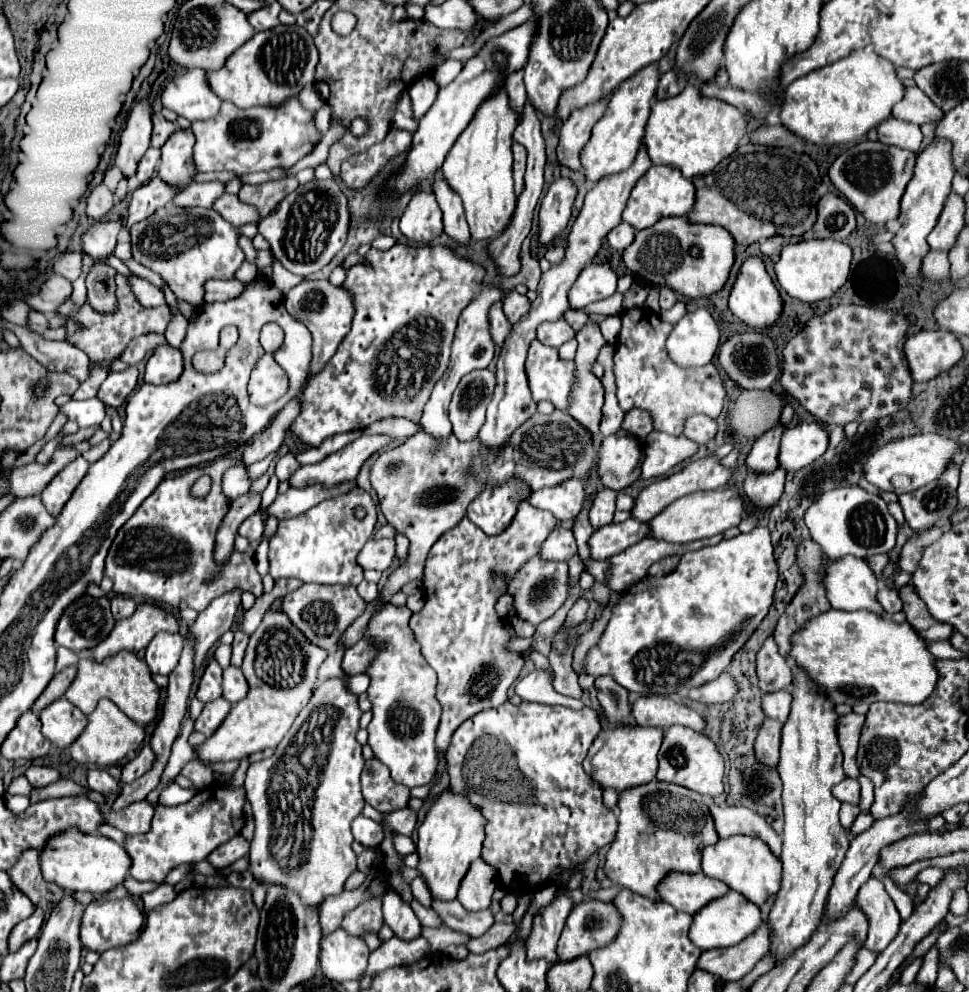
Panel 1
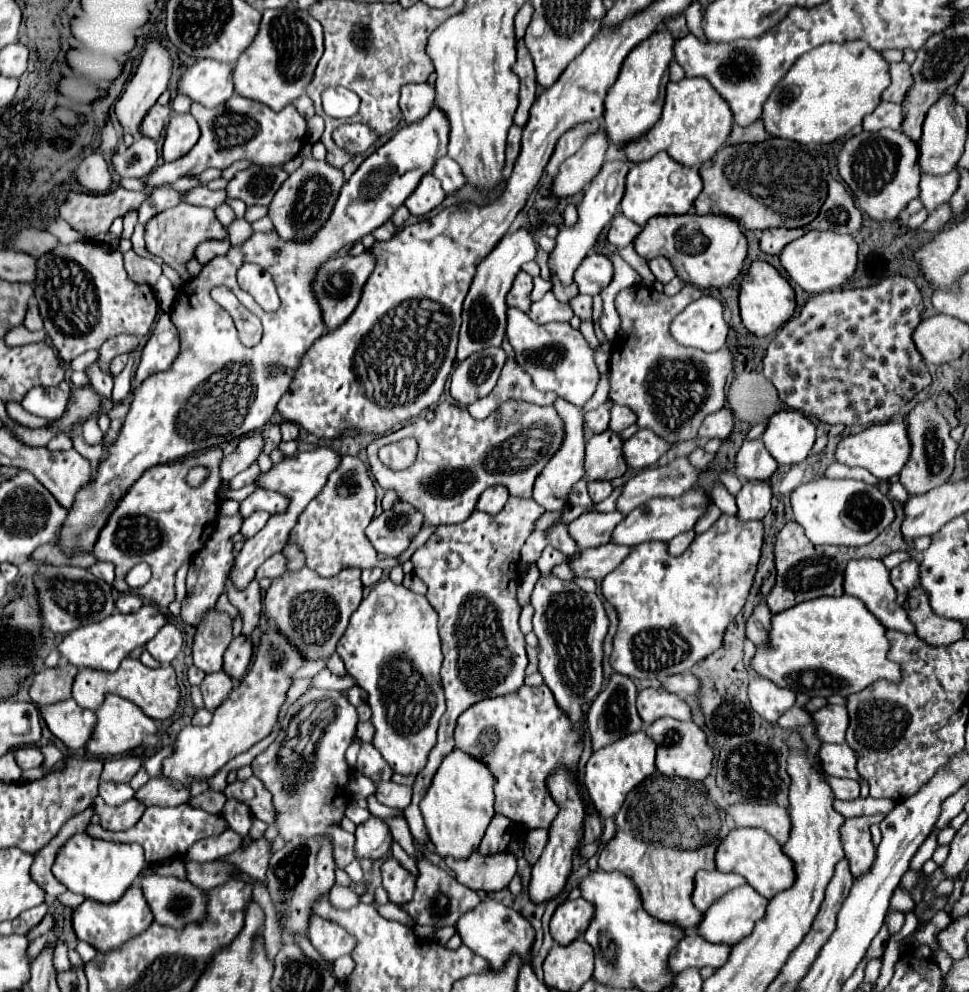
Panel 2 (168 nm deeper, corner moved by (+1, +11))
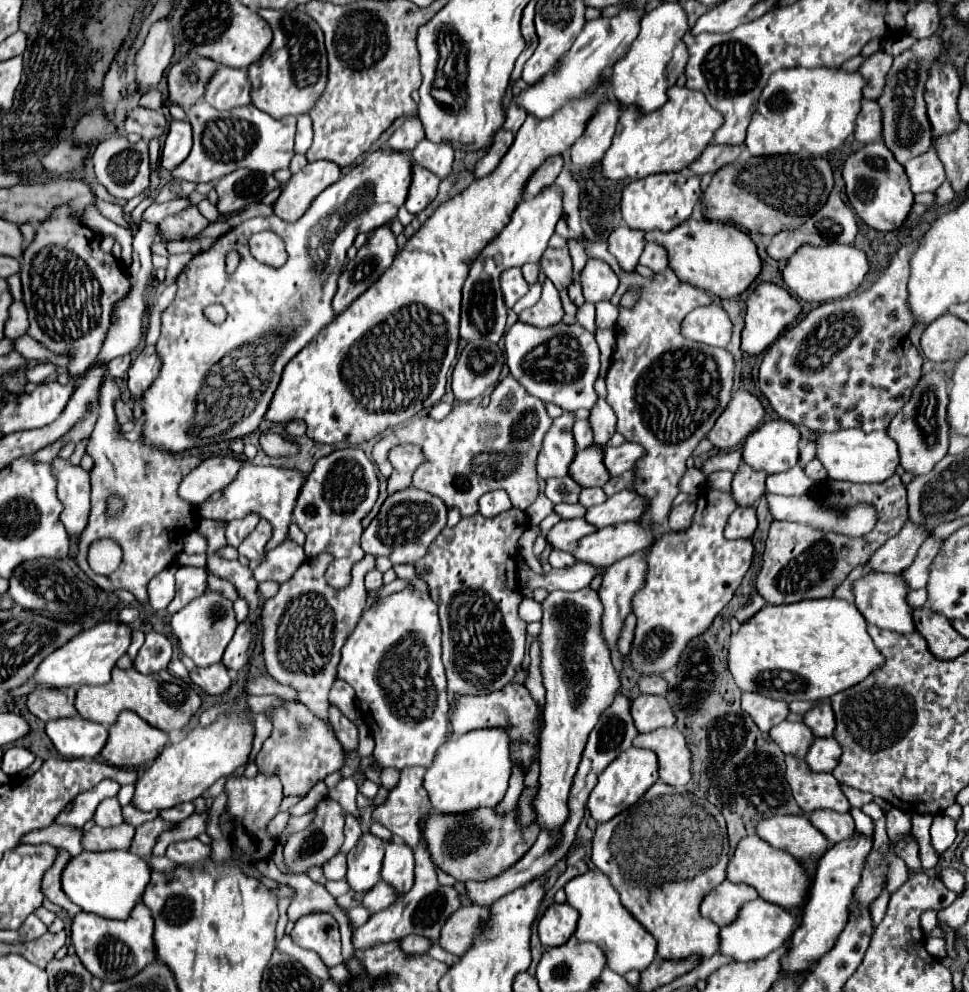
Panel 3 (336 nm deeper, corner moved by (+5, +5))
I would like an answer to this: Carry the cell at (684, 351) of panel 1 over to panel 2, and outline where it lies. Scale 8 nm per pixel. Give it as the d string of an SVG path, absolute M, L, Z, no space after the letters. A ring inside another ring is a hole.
M701 297L681 311L671 323L671 335L677 343L717 351L725 347L729 325L723 317L723 305L715 297Z

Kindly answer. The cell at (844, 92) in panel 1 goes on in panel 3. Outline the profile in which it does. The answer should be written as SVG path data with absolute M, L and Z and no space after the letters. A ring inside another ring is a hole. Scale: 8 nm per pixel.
M793 67L793 69L781 69L775 71L757 103L757 111L753 113L751 125L747 129L745 145L751 155L785 155L785 153L809 153L809 155L823 155L833 149L837 149L853 131L855 121L861 111L863 101L863 87L867 85L867 79L859 75L859 71L845 71L835 67Z

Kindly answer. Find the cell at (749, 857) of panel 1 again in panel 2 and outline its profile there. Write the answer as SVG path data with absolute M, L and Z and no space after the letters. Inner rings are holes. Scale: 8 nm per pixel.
M739 827L721 841L717 849L717 869L723 873L739 873L747 879L747 883L765 899L775 897L777 893L789 889L795 883L795 869L793 861L781 851L781 845L769 837L763 829L749 829L749 827Z

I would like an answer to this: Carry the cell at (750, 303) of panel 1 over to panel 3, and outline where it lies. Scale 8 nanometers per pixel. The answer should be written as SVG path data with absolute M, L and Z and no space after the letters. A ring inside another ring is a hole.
M759 283L751 295L747 297L747 309L745 309L745 327L741 333L741 349L757 355L763 349L767 349L779 335L781 331L791 325L797 315L801 313L801 305L797 303L797 299L785 291L783 287L775 285L775 283Z

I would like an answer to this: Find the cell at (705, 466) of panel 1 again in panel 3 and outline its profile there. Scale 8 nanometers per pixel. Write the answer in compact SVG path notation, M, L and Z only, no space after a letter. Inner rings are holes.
M629 487L609 497L605 503L589 507L585 521L601 529L601 527L615 525L621 521L639 519L647 511L647 507L649 507L649 499L639 495L633 487Z

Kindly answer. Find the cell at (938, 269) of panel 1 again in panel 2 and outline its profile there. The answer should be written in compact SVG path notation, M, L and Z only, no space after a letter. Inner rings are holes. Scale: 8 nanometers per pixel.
M945 203L941 207L937 207L933 213L929 213L927 221L921 225L923 231L929 231L929 233L937 233L947 221L951 219L951 205Z

